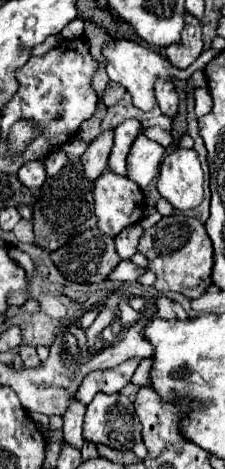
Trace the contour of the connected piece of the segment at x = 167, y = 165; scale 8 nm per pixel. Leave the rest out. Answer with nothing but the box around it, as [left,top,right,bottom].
[157,148,203,210]

